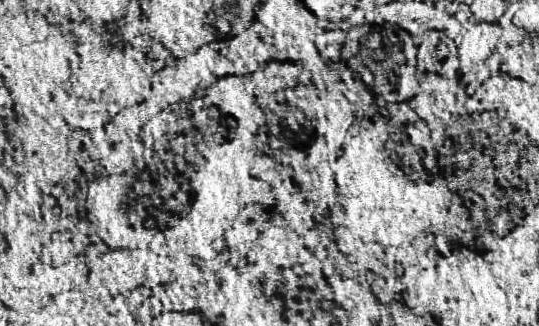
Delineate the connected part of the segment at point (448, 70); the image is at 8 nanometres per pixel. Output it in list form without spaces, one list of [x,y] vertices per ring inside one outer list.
[[[421,30],[415,34],[419,42],[417,68],[423,72],[435,72],[441,76],[453,76],[457,72],[457,56],[453,42],[437,30]]]

